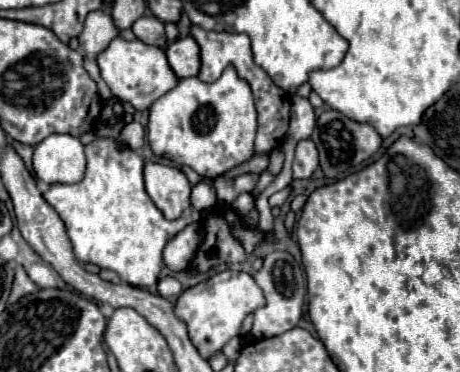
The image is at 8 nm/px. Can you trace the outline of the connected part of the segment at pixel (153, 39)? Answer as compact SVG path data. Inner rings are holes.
M140 17L140 19L136 19L134 25L132 25L132 31L140 41L144 41L148 45L156 45L156 47L166 45L164 25L156 17Z

